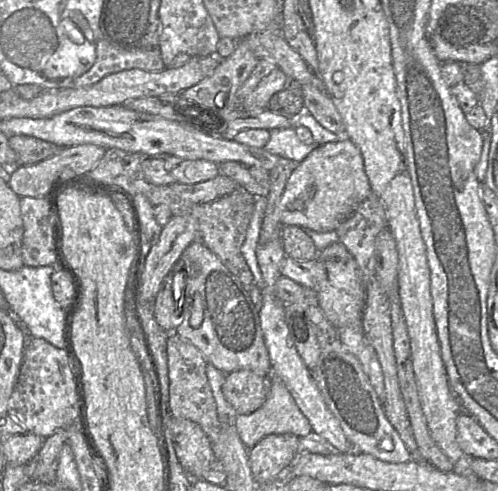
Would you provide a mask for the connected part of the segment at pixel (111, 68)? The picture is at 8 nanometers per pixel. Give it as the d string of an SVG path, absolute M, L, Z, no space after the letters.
M102 38L96 45L96 60L93 66L74 79L71 87L88 87L110 74L131 69L145 72L163 71L165 67L159 48L126 49Z

